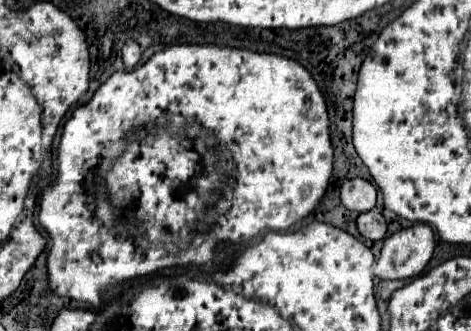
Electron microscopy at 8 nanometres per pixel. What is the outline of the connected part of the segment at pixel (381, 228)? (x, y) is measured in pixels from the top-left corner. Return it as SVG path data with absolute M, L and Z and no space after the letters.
M371 210L371 212L363 212L357 216L357 230L363 238L377 242L383 240L387 234L387 222L383 218L383 214Z

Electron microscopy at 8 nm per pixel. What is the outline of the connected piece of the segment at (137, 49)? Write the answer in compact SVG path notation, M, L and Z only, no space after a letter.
M127 40L123 46L123 62L125 68L133 68L141 58L141 46L135 40Z

